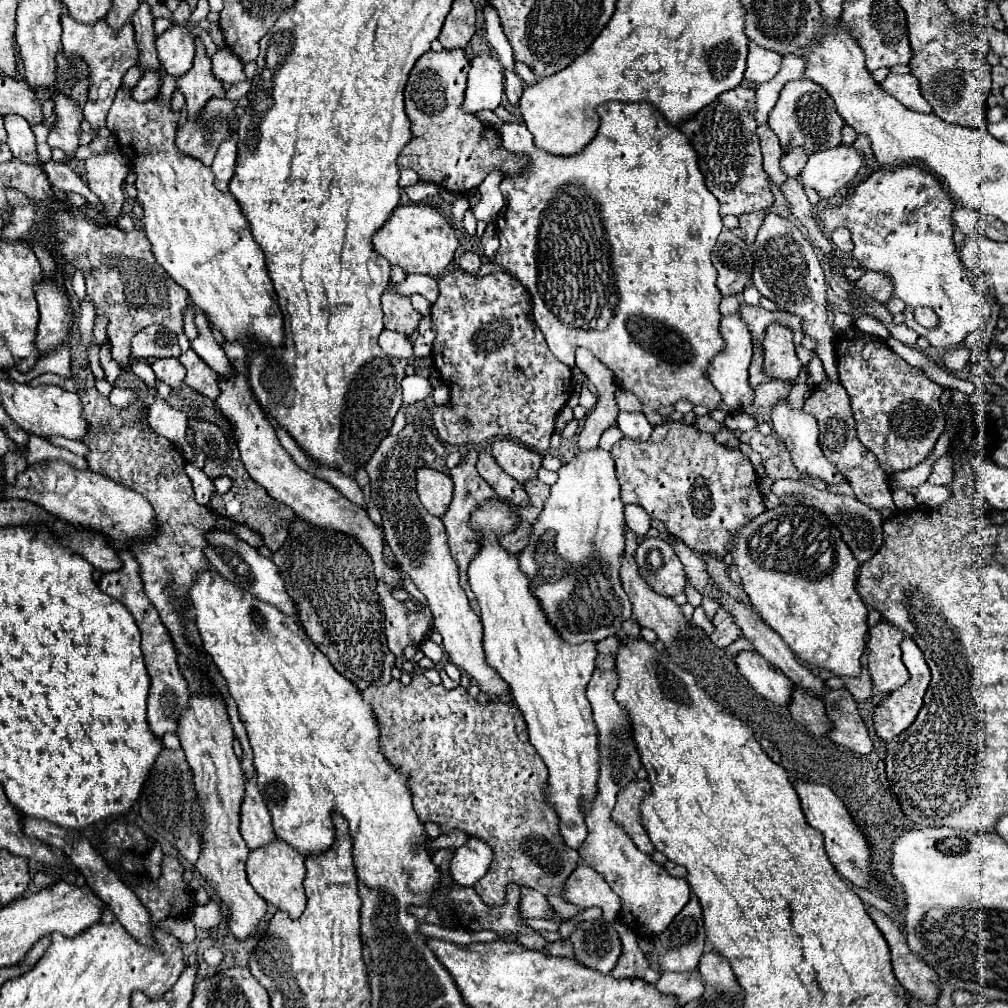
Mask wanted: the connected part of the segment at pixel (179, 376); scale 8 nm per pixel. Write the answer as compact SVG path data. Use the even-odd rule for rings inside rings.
M162 358L162 360L154 360L152 362L152 370L156 374L156 378L164 384L168 384L172 390L178 390L183 383L186 370L178 358Z

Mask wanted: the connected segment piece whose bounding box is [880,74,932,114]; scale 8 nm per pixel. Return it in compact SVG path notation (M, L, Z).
M890 74L880 86L882 86L882 90L886 90L888 94L892 94L898 102L902 102L904 106L908 106L910 110L924 112L924 114L932 112L932 106L922 96L920 82L914 80L912 74L904 74L904 76Z

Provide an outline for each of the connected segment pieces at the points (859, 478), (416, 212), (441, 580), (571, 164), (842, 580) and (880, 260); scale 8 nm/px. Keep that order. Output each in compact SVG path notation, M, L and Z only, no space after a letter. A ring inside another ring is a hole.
M826 380L820 388L816 388L810 398L806 398L804 406L802 406L808 414L812 414L818 420L820 426L820 448L824 452L824 456L838 468L838 472L848 480L848 484L854 490L854 496L876 508L890 508L894 510L894 500L892 500L892 492L890 492L890 478L886 472L882 472L880 464L876 464L876 456L872 456L872 452L868 452L860 440L856 438L856 426L854 426L854 416L850 410L850 400L846 390L840 384L834 384L830 380Z
M424 204L398 206L392 212L390 220L374 234L372 242L376 252L382 254L386 260L390 260L392 266L400 266L406 274L428 274L428 276L440 276L444 268L452 262L454 252L458 248L458 240L450 224L434 208Z
M408 422L400 434L386 436L366 464L372 486L372 500L382 512L386 544L392 548L400 570L404 570L416 588L428 598L428 606L434 616L434 630L444 636L442 646L448 652L450 662L480 686L480 690L488 696L488 702L502 702L500 696L510 696L510 690L508 684L500 680L500 674L486 662L482 646L482 622L480 616L472 610L466 592L458 584L458 566L450 556L444 524L440 518L428 514L416 496L414 472L420 466L420 452L424 448L424 430L414 422Z
M608 102L608 104L598 106L598 114L600 114L602 122L600 122L596 138L580 154L570 156L570 158L552 156L552 154L546 154L544 150L536 148L532 142L532 134L520 122L506 122L500 128L502 146L508 152L526 154L528 166L522 168L522 172L518 176L506 176L500 184L500 192L504 194L504 208L496 218L496 224L500 228L500 234L498 234L500 250L496 254L496 262L502 264L510 274L514 274L526 286L526 290L532 294L534 322L544 332L546 342L548 342L550 350L554 352L554 356L572 358L572 352L576 346L588 348L606 368L610 368L614 372L614 380L616 380L618 388L630 390L640 398L640 402L644 406L644 414L650 424L656 426L662 422L660 414L658 414L660 406L672 406L678 400L688 400L692 406L700 404L710 410L716 410L722 402L722 396L720 396L720 392L716 392L714 384L706 378L706 370L708 370L712 358L724 350L724 338L718 330L718 326L720 326L718 306L720 306L722 294L716 288L716 268L710 262L712 248L724 226L722 216L720 216L720 206L718 206L720 202L704 184L704 176L698 168L696 152L694 152L690 140L678 128L672 128L652 104Z
M778 506L774 510L766 510L754 520L750 520L736 536L732 546L734 562L738 564L738 572L742 578L744 592L750 596L752 606L758 610L760 618L782 636L782 640L792 648L792 652L810 666L818 666L830 670L838 676L854 678L860 674L862 664L860 658L866 646L868 632L868 610L854 590L856 572L860 562L852 556L848 546L844 544L840 530L828 522L824 514L814 508L800 506Z
M918 164L900 168L880 168L872 172L864 182L860 182L856 186L856 192L848 194L840 204L834 206L828 204L818 212L820 228L826 236L830 236L836 228L850 230L854 242L854 250L850 252L850 256L856 262L860 262L860 268L864 268L866 272L880 272L892 280L894 286L892 296L906 302L904 324L918 332L920 336L926 336L934 348L944 350L960 346L966 336L970 336L974 330L982 328L990 320L990 304L970 284L966 268L958 258L958 250L952 238L954 236L952 212L954 204L952 200L948 200L948 192L944 192L944 188L936 184L936 176L928 176L928 172L924 172L924 168L920 168ZM916 306L930 306L938 314L940 326L934 330L922 328L912 314Z

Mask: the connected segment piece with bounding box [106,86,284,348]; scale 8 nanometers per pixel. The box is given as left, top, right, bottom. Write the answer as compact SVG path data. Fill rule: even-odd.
M124 86L116 92L114 104L106 118L108 130L116 134L119 149L136 172L136 202L144 210L142 226L152 244L156 262L174 278L174 282L178 282L188 292L192 304L206 314L208 322L214 328L218 328L228 342L242 340L246 348L250 348L252 342L258 348L280 348L280 344L284 344L284 318L280 316L280 306L264 264L264 254L260 252L260 246L254 242L250 226L244 214L240 212L236 198L228 192L220 192L214 186L214 174L210 168L182 154L176 148L174 138L178 118L180 116L174 114L168 104L164 106L154 100L144 104L134 102L130 98L130 90Z

